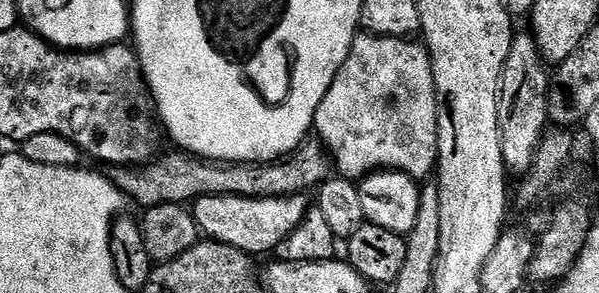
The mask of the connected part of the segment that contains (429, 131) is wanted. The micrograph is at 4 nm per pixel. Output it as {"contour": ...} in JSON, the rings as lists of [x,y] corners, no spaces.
{"contour":[[[359,33],[352,44],[352,48],[348,52],[348,60],[344,60],[340,72],[336,72],[336,80],[332,80],[332,88],[328,88],[324,100],[320,100],[320,108],[316,108],[316,116],[314,117],[313,133],[317,135],[322,145],[325,146],[327,154],[332,159],[333,169],[341,177],[351,180],[361,180],[366,175],[380,170],[398,170],[402,174],[407,174],[409,178],[426,180],[422,178],[428,177],[429,174],[431,177],[437,171],[438,93],[436,92],[436,84],[434,83],[432,64],[430,63],[430,51],[426,49],[421,41],[414,41],[418,40],[411,40],[410,38],[380,38],[377,34]]]}

